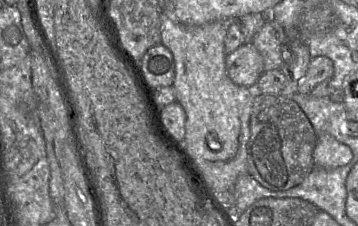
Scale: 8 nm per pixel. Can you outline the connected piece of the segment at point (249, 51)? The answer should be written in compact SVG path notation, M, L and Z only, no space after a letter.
M244 43L225 58L226 72L230 80L242 87L254 88L265 72L261 54L252 43Z

